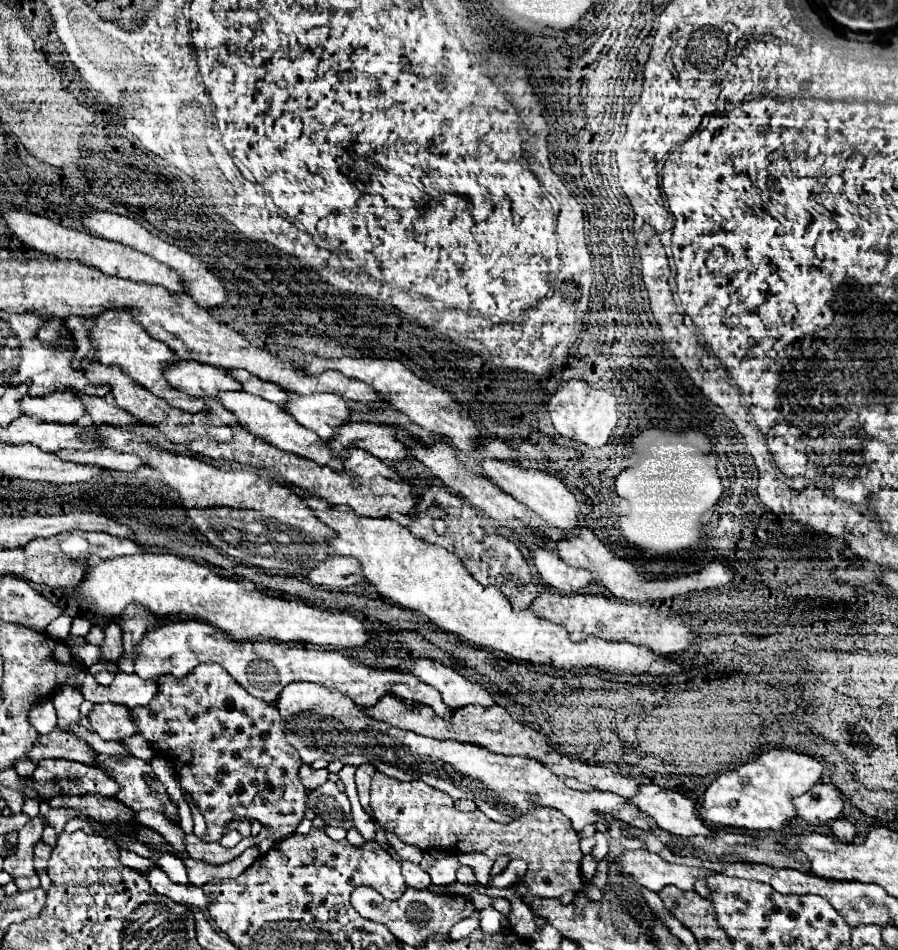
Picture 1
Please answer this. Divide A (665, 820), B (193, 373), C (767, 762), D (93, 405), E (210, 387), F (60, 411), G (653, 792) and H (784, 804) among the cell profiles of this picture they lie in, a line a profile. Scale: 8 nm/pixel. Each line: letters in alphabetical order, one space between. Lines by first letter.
A G
B E
C H
D
F

